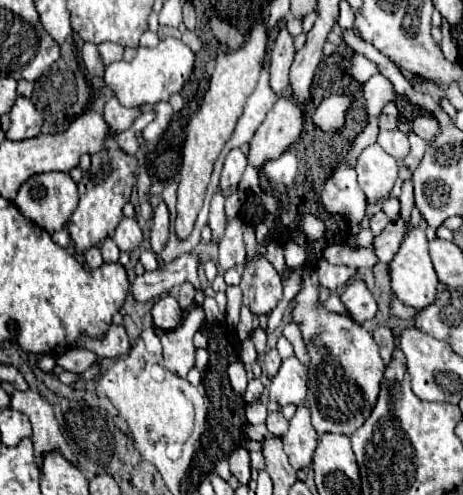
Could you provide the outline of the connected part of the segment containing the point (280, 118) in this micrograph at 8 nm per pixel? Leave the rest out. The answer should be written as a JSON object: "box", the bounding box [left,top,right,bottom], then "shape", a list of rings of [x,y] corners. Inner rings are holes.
{"box":[247,86,303,170],"shape":[[[289,86],[281,92],[275,106],[265,116],[263,124],[255,130],[249,142],[247,162],[261,170],[267,160],[279,158],[301,134],[303,112],[289,98]]]}

